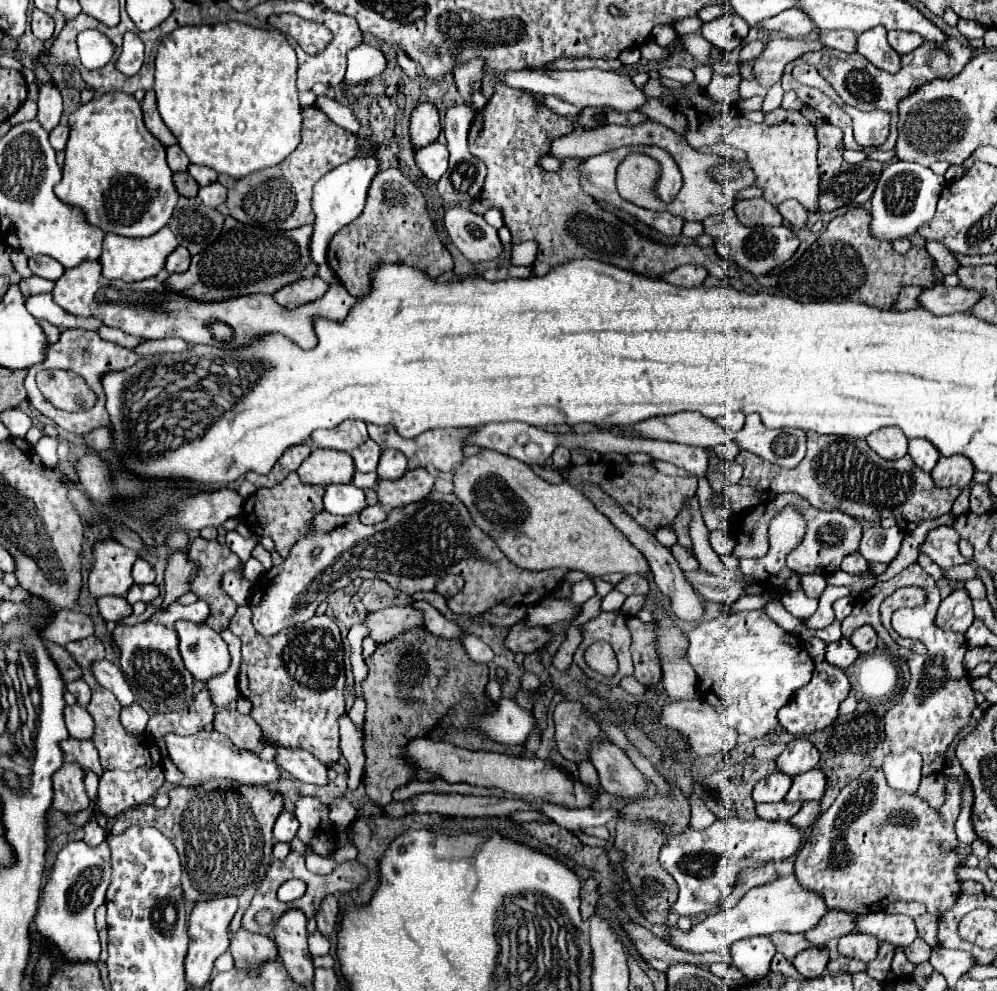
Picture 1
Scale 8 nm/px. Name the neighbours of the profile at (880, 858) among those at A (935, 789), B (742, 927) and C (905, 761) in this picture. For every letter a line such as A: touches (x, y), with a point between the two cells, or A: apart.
A: touches (930, 805)
B: touches (809, 889)
C: touches (894, 788)

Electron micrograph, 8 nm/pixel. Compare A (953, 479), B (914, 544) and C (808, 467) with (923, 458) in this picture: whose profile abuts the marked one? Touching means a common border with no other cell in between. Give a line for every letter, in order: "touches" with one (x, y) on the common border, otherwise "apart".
A: touches (935, 464)
B: apart
C: touches (916, 464)

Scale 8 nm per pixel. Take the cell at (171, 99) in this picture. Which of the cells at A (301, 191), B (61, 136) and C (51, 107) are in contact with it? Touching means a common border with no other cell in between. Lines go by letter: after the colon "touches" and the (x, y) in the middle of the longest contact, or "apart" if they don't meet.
A: touches (274, 164)
B: apart
C: apart

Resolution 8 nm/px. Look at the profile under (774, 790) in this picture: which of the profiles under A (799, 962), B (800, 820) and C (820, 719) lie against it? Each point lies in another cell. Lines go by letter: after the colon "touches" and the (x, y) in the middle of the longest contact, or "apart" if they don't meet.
A: apart
B: apart
C: apart

